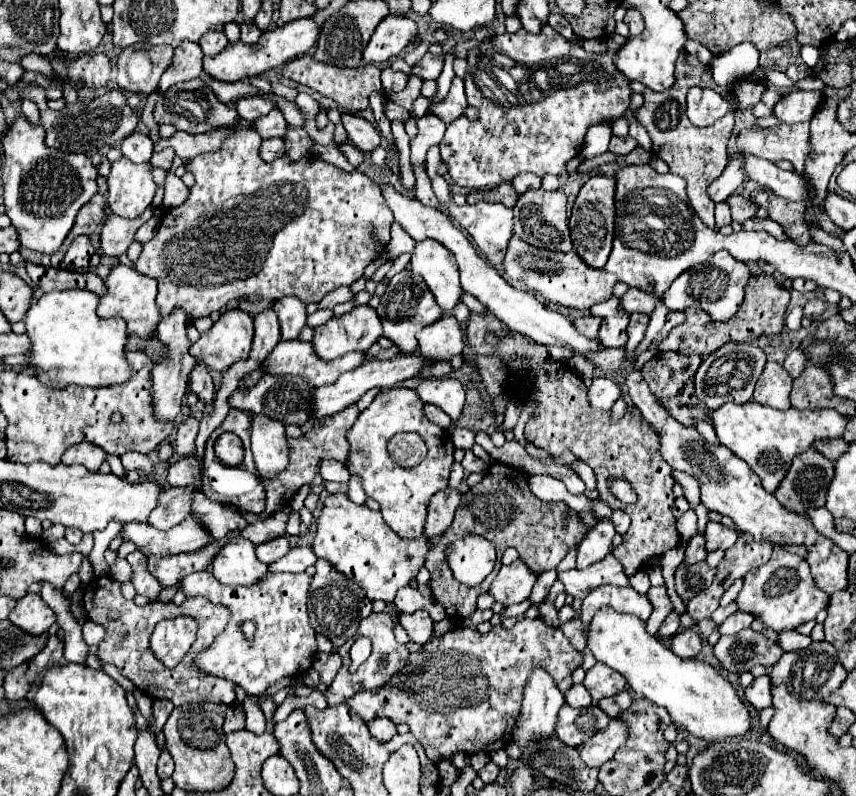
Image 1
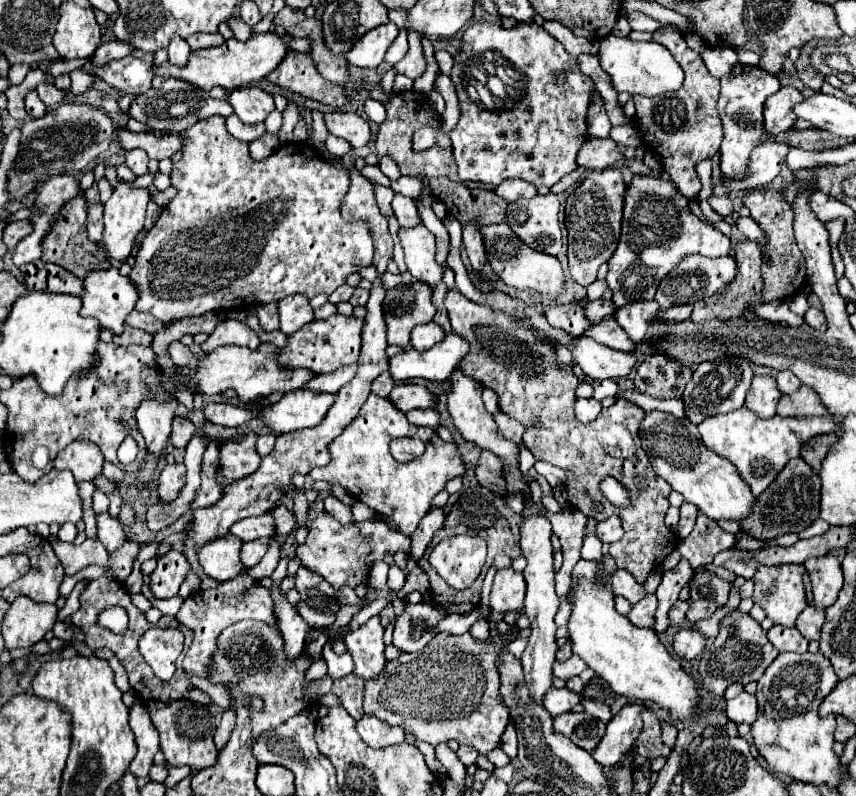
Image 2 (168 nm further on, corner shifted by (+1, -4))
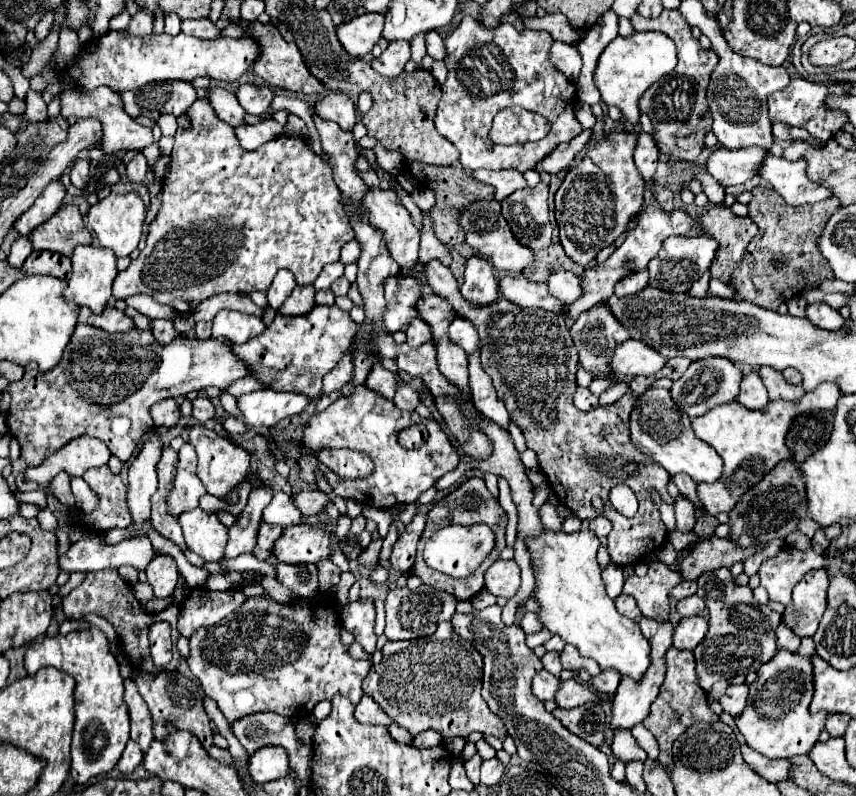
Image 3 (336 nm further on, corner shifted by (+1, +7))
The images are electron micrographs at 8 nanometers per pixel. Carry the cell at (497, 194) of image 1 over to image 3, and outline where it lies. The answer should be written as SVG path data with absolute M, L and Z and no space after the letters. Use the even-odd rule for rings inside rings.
M406 162L404 170L408 166L408 172L426 188L430 188L436 194L436 204L430 210L430 218L432 218L432 226L434 226L434 234L436 238L446 244L446 246L458 246L464 242L464 232L460 232L460 226L456 224L456 212L472 202L472 200L492 200L494 198L494 188L488 184L482 184L478 180L474 180L468 172L464 172L458 166L422 166L420 162Z

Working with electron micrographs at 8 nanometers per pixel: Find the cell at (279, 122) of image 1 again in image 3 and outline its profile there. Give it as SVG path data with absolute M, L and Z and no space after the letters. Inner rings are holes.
M214 86L208 88L208 102L212 106L212 110L216 112L216 116L220 116L220 120L228 122L230 126L240 126L244 124L244 108L238 104L238 100L234 98L232 92Z

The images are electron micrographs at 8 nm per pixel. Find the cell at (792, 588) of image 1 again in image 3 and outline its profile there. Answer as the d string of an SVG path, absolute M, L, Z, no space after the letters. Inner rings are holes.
M784 548L780 556L766 560L760 566L762 586L766 588L770 600L782 602L788 606L792 596L792 588L802 580L802 576L810 570L818 570L824 566L824 556L814 550L796 550Z

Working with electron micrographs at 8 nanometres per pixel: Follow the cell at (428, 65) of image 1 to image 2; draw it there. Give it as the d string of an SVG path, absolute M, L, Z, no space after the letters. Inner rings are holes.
M408 31L408 43L410 49L406 53L406 57L402 61L398 61L394 65L396 73L402 73L410 79L418 79L424 71L426 71L426 59L424 59L424 51L422 51L422 43L420 43L420 33L416 35L416 31Z

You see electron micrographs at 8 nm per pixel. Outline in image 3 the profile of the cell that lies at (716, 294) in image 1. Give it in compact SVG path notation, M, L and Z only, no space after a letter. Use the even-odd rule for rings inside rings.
M670 236L662 242L662 250L658 252L658 256L648 264L648 284L652 284L654 288L664 288L668 292L686 292L692 282L710 268L714 256L716 242L708 236Z

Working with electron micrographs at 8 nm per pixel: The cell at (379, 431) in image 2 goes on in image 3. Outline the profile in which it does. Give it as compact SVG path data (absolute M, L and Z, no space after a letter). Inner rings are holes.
M358 386L350 396L340 396L334 400L326 410L314 414L304 428L302 436L302 454L298 458L298 470L300 480L308 484L316 484L314 470L320 470L328 484L332 486L332 492L340 498L352 498L362 506L372 508L392 508L398 504L412 504L422 492L426 492L440 476L454 470L460 464L460 456L452 448L446 434L440 430L440 426L434 420L422 420L414 412L404 412L392 404L392 400L376 396L376 392ZM424 422L430 438L424 446L416 450L406 450L398 444L398 432L410 424ZM324 448L350 448L358 452L366 452L374 464L376 470L366 480L342 480L332 470L328 470L324 464L320 464L314 456L314 452Z

